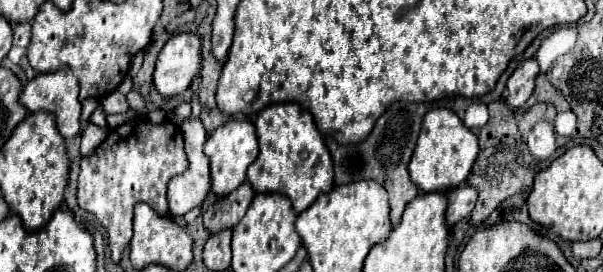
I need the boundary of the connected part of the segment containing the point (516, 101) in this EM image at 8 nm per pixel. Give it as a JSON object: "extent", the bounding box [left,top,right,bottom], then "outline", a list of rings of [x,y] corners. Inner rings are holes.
{"extent":[506,58,540,108],"outline":[[[528,58],[520,62],[520,66],[514,70],[514,74],[508,78],[506,84],[506,102],[510,108],[520,108],[534,92],[534,80],[540,74],[540,66],[536,58]]]}

